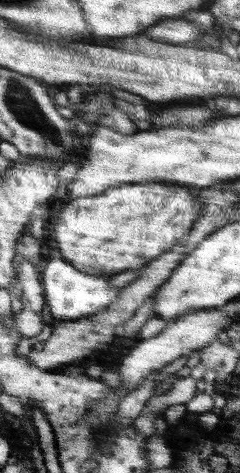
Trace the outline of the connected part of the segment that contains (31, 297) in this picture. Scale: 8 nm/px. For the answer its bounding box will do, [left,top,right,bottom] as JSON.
[18,260,46,313]

